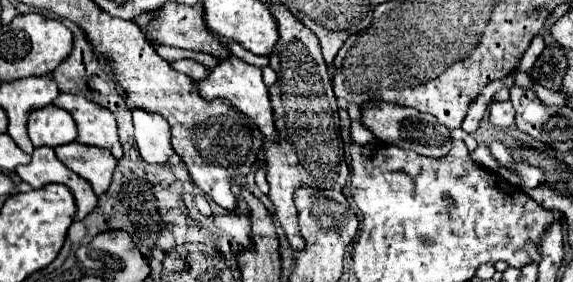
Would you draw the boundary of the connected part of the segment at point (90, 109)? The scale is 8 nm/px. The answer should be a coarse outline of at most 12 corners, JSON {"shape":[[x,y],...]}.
{"shape":[[74,94],[54,104],[72,114],[78,142],[106,148],[120,160],[110,110]]}

